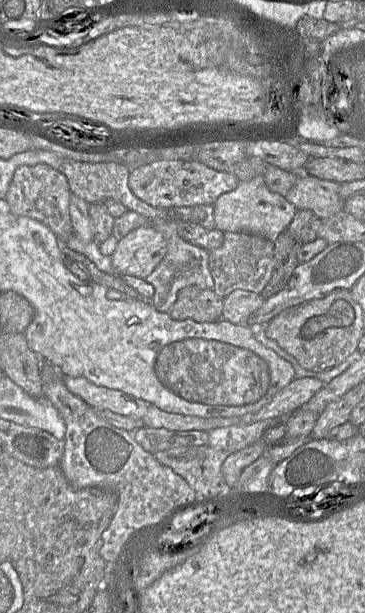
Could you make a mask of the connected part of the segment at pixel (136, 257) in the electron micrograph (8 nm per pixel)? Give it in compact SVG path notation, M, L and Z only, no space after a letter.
M152 225L140 226L124 236L117 244L112 256L105 256L100 252L96 241L84 242L76 235L72 235L66 244L73 251L84 254L103 272L119 276L135 276L145 279L160 264L167 252L167 245L163 235Z

